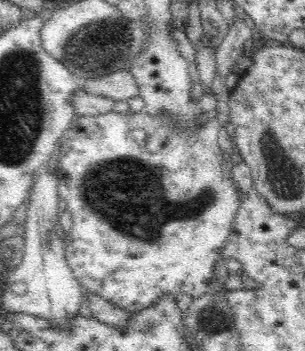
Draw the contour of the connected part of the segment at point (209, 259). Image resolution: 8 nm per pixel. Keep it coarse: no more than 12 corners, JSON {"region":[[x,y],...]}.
{"region":[[143,110],[60,139],[65,259],[134,313],[223,289],[224,124]]}

